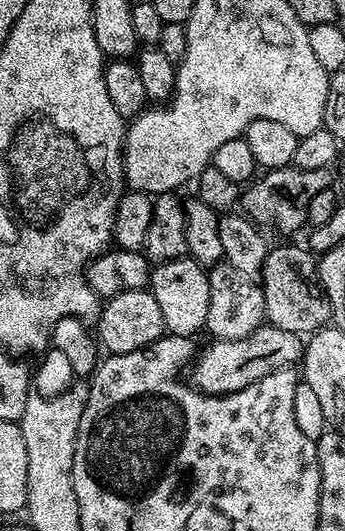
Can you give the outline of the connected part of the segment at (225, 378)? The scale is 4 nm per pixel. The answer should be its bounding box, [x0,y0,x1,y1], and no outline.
[193,324,305,396]

